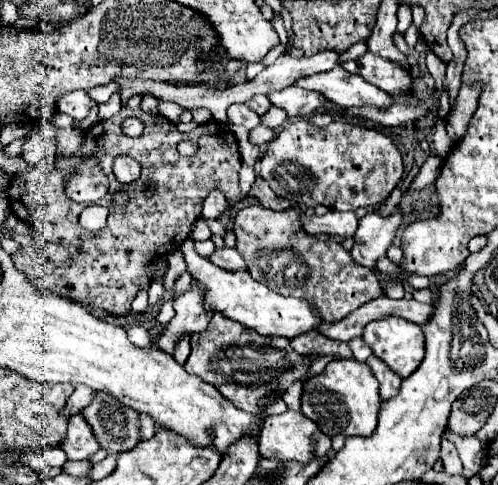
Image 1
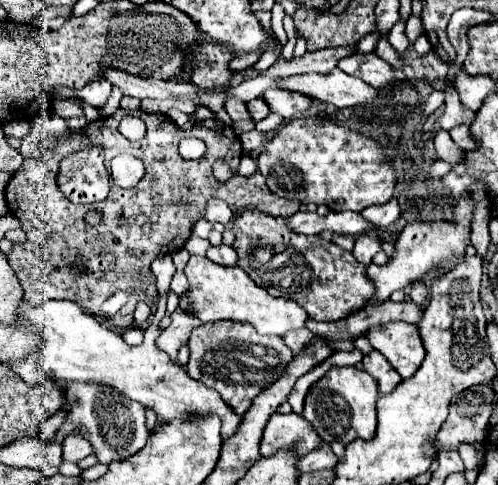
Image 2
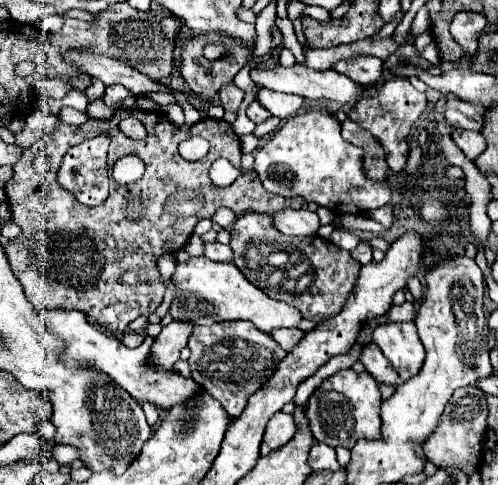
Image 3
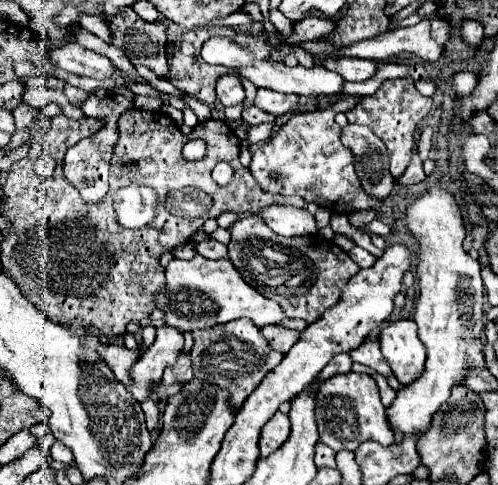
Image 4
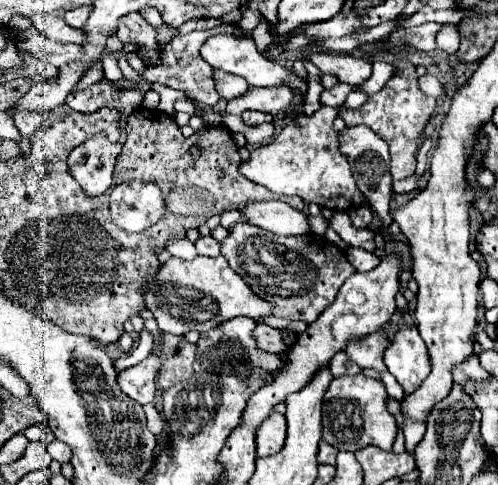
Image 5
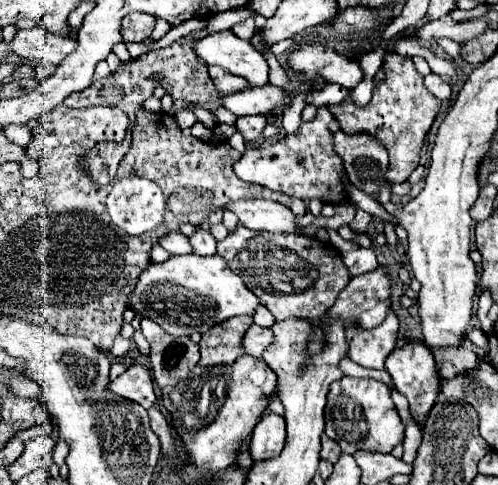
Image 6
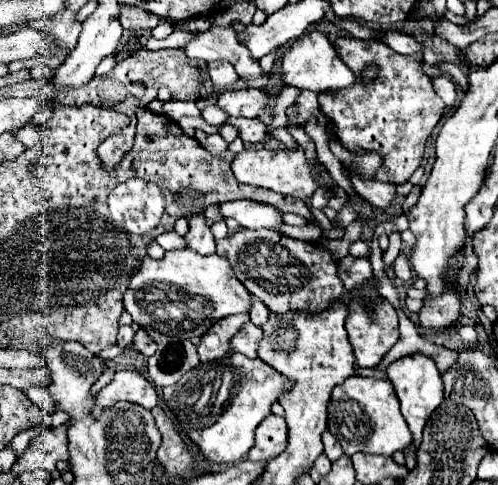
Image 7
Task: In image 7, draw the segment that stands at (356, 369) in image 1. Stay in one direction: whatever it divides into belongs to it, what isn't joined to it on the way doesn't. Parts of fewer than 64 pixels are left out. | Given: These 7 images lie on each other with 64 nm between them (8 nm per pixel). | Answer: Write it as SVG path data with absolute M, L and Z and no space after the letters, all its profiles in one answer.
M350 376L332 390L328 404L328 430L348 456L356 452L392 456L396 450L404 450L412 442L412 432L400 414L400 402L396 400L392 384L388 380L362 376Z

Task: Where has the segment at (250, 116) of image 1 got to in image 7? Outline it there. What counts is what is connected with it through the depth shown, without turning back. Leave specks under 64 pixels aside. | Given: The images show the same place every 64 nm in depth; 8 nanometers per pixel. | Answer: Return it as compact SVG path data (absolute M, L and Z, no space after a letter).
M224 62L208 64L208 72L210 72L214 86L218 86L218 88L228 88L240 80L240 76L236 76L234 68L230 64L224 64Z

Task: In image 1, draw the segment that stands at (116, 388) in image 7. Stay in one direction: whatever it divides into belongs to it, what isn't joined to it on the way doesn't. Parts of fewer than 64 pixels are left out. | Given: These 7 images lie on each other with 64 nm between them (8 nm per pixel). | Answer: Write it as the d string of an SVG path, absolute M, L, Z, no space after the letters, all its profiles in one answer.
M194 282L190 290L186 290L184 294L176 298L174 302L176 316L170 320L164 334L156 340L164 352L172 352L174 344L180 340L182 334L202 332L204 328L208 328L212 320L212 312L206 310L206 292L204 290L206 288L202 284Z

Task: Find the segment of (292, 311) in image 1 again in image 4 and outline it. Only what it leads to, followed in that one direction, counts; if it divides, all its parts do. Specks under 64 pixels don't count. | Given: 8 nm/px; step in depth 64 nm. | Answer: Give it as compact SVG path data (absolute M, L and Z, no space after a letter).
M196 254L192 260L174 258L168 264L166 290L164 296L160 296L158 308L164 310L166 324L182 332L212 328L238 318L250 318L258 328L264 328L270 324L280 324L286 318L280 304L268 300L256 288L246 284L228 258L208 260L200 254Z

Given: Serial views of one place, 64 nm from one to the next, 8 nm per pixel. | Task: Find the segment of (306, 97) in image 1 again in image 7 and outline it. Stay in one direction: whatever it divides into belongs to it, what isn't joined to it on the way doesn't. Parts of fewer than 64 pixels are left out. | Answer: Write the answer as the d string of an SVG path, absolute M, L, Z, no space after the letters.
M244 88L244 90L224 90L218 96L218 106L226 110L230 116L242 118L256 118L260 112L268 108L272 94L258 88Z

